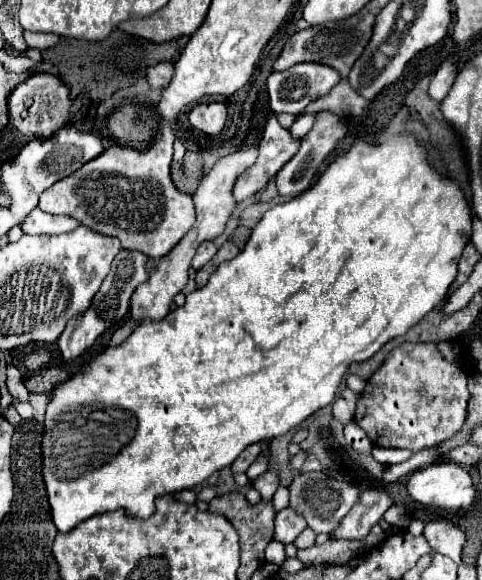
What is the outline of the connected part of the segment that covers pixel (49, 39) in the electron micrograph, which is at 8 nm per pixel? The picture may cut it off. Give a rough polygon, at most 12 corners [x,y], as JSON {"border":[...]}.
{"border":[[24,31],[28,47],[48,49],[58,43],[54,33]]}

